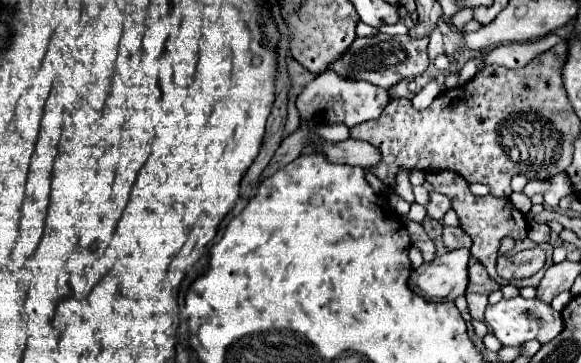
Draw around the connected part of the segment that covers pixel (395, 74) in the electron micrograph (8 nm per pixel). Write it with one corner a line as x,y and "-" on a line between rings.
376,33
372,37
356,37
354,43
348,47
346,53
342,53
334,63
330,63
330,71
336,71
344,79
354,81
368,81
378,87
392,87
400,79
410,79
426,71
428,67
428,37
424,39
412,39
408,35
382,35

